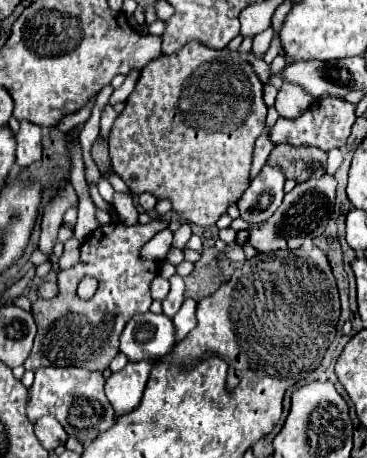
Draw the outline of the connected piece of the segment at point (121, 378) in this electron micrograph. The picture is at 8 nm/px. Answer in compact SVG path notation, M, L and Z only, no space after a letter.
M146 358L140 362L128 362L120 372L114 372L106 380L104 390L106 390L108 402L112 404L116 416L132 412L140 404L150 370L158 360L160 358L152 358L152 360Z

